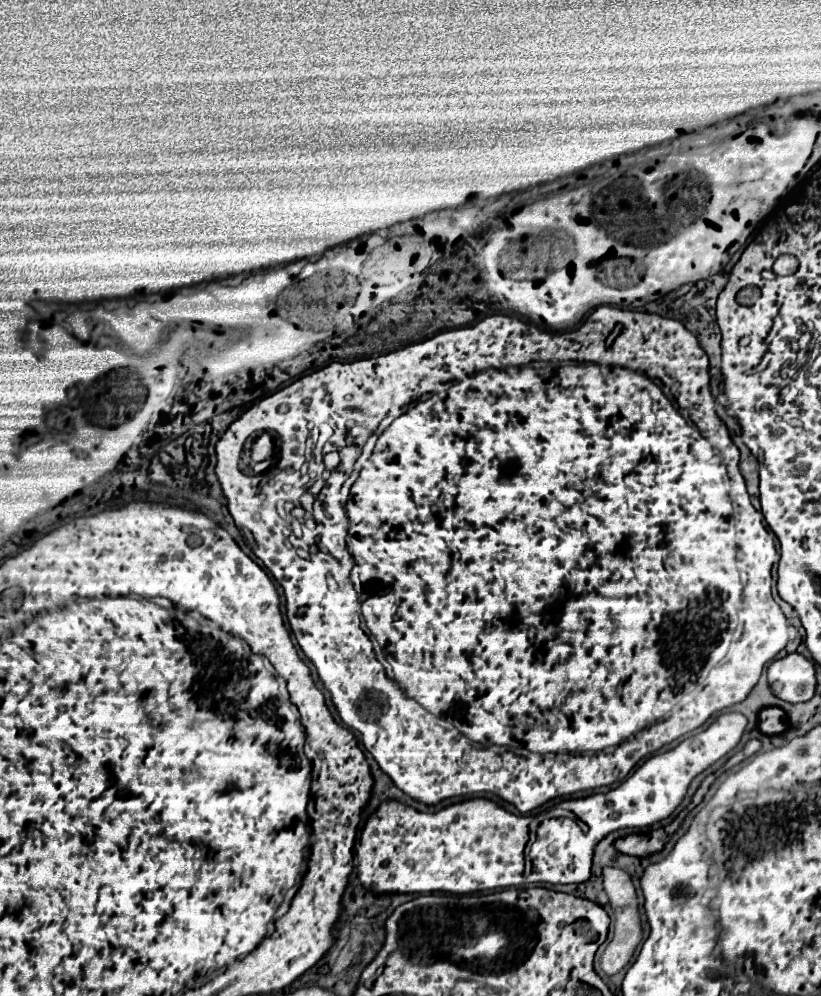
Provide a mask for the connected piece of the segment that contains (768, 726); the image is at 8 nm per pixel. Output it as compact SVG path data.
M764 708L758 716L758 728L766 736L782 734L788 730L788 718L780 708Z

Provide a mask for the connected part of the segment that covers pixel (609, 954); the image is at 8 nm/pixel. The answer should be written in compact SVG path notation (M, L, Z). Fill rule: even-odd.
M604 868L602 876L604 876L604 890L606 890L608 898L610 898L610 906L612 906L612 910L614 910L616 922L614 922L614 938L612 938L612 942L606 946L606 952L602 954L600 966L602 966L602 970L604 970L608 976L614 976L614 974L618 974L618 972L630 962L630 958L634 956L636 946L638 946L640 940L642 940L642 920L640 920L640 912L638 912L638 896L636 896L636 890L634 890L634 884L632 884L630 874L624 872L624 870L620 870L620 868Z

